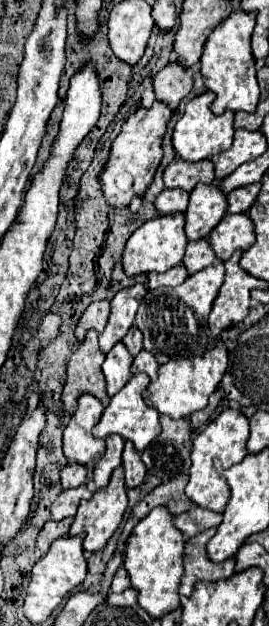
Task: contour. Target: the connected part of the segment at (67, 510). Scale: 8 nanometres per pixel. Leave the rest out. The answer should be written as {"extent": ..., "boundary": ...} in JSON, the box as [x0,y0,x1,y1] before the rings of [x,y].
{"extent":[50,485,92,521],"boundary":[[[80,485],[76,489],[66,489],[62,491],[56,501],[52,503],[50,511],[52,511],[52,519],[54,521],[62,521],[66,517],[74,517],[76,515],[76,507],[82,499],[92,499],[92,491],[86,485]]]}

